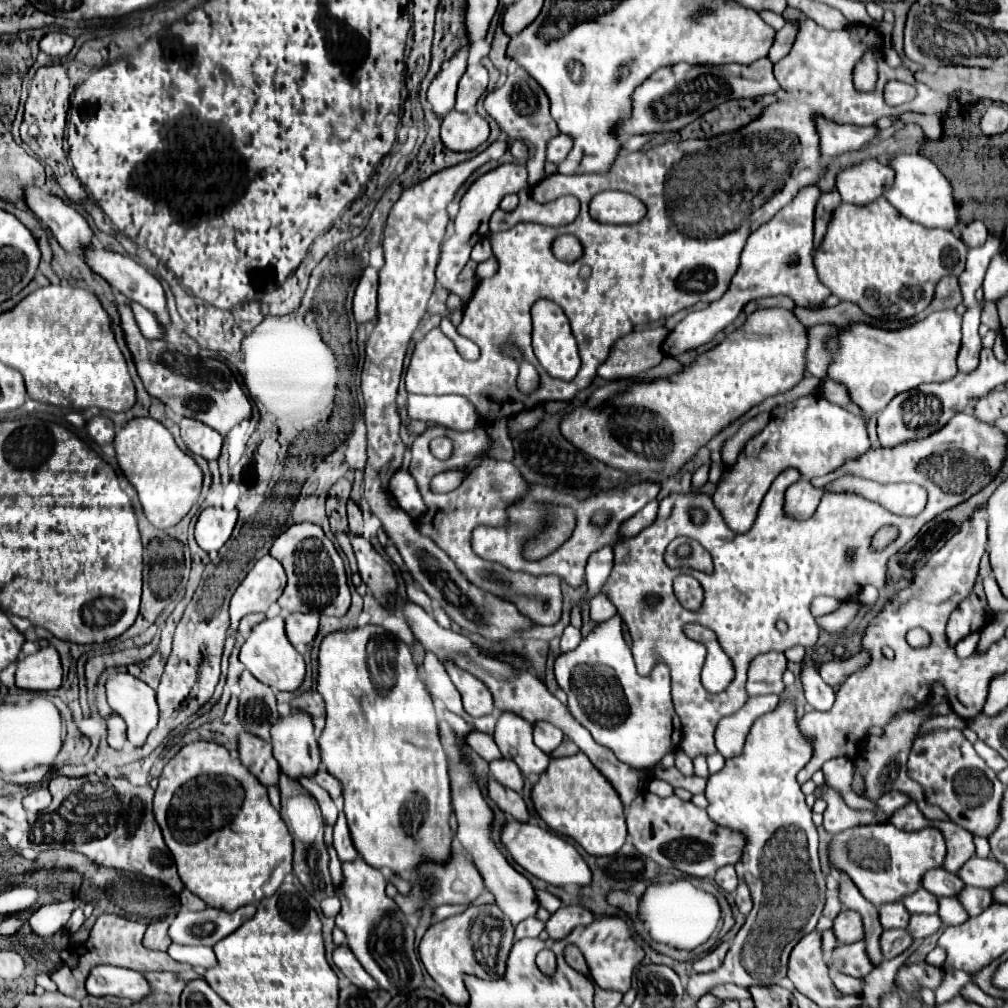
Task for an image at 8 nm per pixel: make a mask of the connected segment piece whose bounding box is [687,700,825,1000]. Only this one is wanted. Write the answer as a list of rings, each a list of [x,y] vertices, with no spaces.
[[[785,700],[769,714],[759,716],[745,740],[743,752],[739,756],[727,758],[725,766],[711,774],[707,780],[705,796],[709,800],[707,814],[711,820],[727,826],[731,830],[739,830],[747,834],[747,846],[743,848],[743,858],[735,864],[737,874],[749,886],[753,894],[753,910],[749,912],[745,924],[737,932],[723,964],[719,970],[707,974],[691,974],[687,984],[687,994],[691,1000],[699,1000],[707,994],[713,986],[733,982],[737,986],[771,986],[777,984],[787,974],[787,958],[791,948],[811,930],[815,930],[817,920],[821,916],[825,904],[825,876],[819,868],[817,856],[817,828],[811,822],[811,808],[805,804],[805,796],[797,782],[797,772],[809,762],[811,758],[811,742],[799,734],[797,718],[795,718],[795,704]]]

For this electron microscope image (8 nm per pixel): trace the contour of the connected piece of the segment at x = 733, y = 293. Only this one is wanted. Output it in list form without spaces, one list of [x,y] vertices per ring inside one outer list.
[[[818,186],[804,187],[797,192],[791,204],[787,204],[783,210],[779,210],[779,214],[775,214],[775,218],[771,218],[767,224],[757,228],[749,236],[741,252],[739,268],[723,298],[711,302],[707,308],[699,312],[687,314],[677,324],[677,328],[671,334],[667,334],[661,346],[663,352],[667,352],[669,346],[671,354],[681,354],[709,342],[719,330],[723,330],[727,324],[731,324],[737,318],[743,304],[755,298],[783,294],[789,296],[799,308],[819,310],[821,304],[831,296],[831,292],[819,282],[817,272],[813,268],[813,212],[819,196],[821,196],[821,189]]]

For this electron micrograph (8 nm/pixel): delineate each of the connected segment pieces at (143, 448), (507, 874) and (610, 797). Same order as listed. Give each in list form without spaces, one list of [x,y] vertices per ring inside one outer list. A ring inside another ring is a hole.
[[[133,418],[117,432],[113,446],[119,468],[137,490],[145,516],[155,528],[171,528],[187,516],[201,494],[203,472],[193,456],[175,444],[173,434],[161,422],[153,418]]]
[[[459,760],[453,768],[451,768],[451,788],[453,788],[453,808],[455,808],[455,814],[457,814],[457,822],[459,822],[459,828],[457,828],[457,838],[459,842],[465,846],[465,850],[471,854],[477,870],[481,872],[483,880],[485,880],[485,886],[489,892],[495,894],[495,900],[497,900],[497,906],[503,910],[503,914],[511,920],[513,926],[517,926],[519,922],[531,918],[537,914],[539,910],[539,902],[537,902],[537,896],[535,896],[535,890],[533,886],[529,884],[529,880],[525,876],[521,876],[509,862],[507,858],[501,854],[501,850],[497,848],[497,842],[493,840],[489,828],[491,828],[491,808],[487,806],[487,802],[483,800],[483,794],[481,794],[481,788],[473,782],[471,774],[469,774],[469,768],[467,768],[467,762]],[[459,786],[465,786],[465,794],[461,796],[457,792]]]
[[[583,752],[567,758],[553,758],[533,786],[531,800],[535,812],[551,830],[567,834],[591,856],[611,856],[625,842],[627,828],[623,804],[613,786],[609,786]]]

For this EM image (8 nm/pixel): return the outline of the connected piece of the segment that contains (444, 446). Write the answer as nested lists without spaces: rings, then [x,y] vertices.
[[[435,438],[433,442],[431,442],[431,452],[437,456],[437,458],[449,458],[451,456],[451,442],[447,440],[447,438]]]

